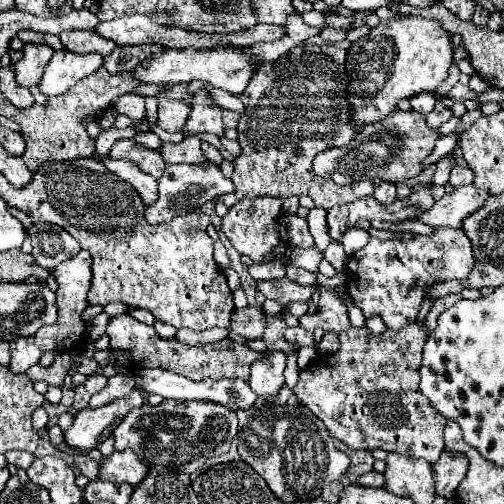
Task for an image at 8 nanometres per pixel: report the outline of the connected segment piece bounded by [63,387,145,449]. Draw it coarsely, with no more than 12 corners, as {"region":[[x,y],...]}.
{"region":[[143,389],[97,409],[81,409],[63,431],[71,447],[95,449],[117,417],[145,403]]}

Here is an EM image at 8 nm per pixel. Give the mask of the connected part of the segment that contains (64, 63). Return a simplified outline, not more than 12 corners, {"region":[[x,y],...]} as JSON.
{"region":[[55,53],[37,89],[63,95],[101,67],[97,53]]}

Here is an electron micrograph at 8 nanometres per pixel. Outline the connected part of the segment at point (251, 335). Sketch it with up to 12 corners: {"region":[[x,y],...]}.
{"region":[[259,305],[233,311],[231,331],[261,339],[265,313]]}

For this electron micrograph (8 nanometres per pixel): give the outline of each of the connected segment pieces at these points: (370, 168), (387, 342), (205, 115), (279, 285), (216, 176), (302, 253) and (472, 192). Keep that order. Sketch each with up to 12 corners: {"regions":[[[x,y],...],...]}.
{"regions":[[[393,111],[347,145],[315,155],[311,173],[401,183],[421,173],[439,133]],[[419,323],[299,373],[299,403],[349,449],[435,463],[447,421],[419,391]],[[197,91],[185,135],[225,135],[221,109],[205,103]],[[287,277],[259,281],[267,299],[281,305],[309,301],[315,287],[297,285]],[[167,165],[149,225],[235,193],[221,169]],[[315,247],[295,249],[291,263],[317,273],[323,255]],[[473,185],[443,195],[419,221],[429,227],[461,227],[487,197]]]}

